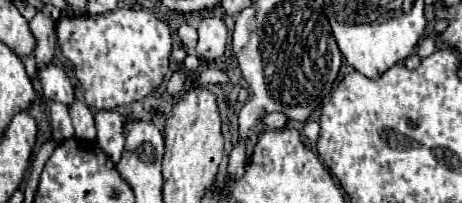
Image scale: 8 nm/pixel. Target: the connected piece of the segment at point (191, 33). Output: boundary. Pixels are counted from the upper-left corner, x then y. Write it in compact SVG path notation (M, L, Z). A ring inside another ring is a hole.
M182 23L182 25L178 27L178 37L180 37L180 41L184 43L184 47L186 47L188 51L194 51L196 41L198 41L198 33L196 33L194 27L190 27L188 23Z

